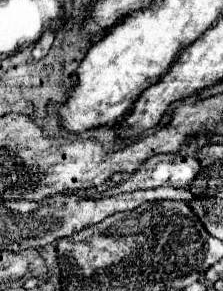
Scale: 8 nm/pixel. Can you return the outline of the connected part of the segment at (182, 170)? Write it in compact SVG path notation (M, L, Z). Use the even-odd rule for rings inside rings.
M156 155L144 161L136 173L128 177L128 181L104 189L102 193L96 193L94 199L98 197L108 197L108 193L118 195L126 191L136 191L136 189L154 189L154 187L188 187L194 177L200 171L200 163L196 157L186 157L186 155Z

